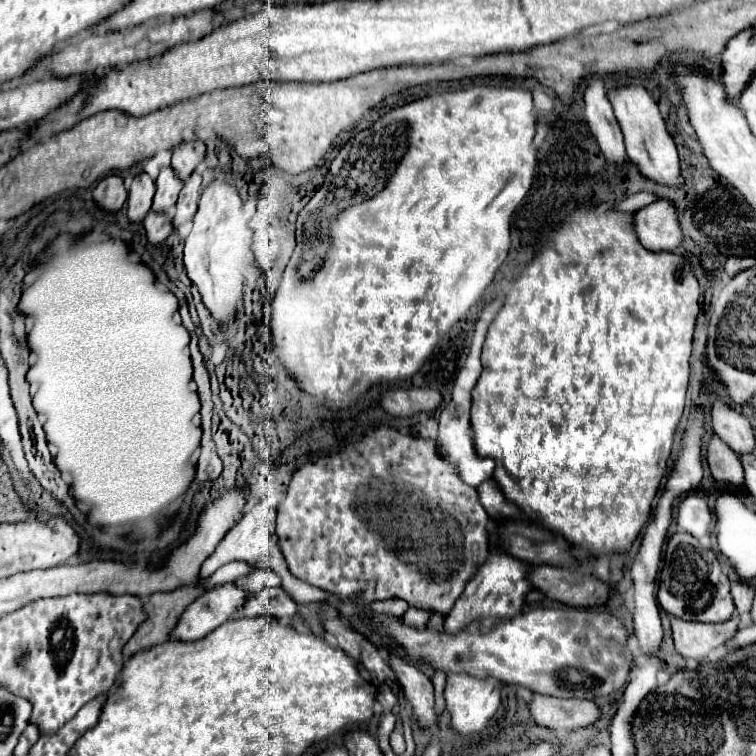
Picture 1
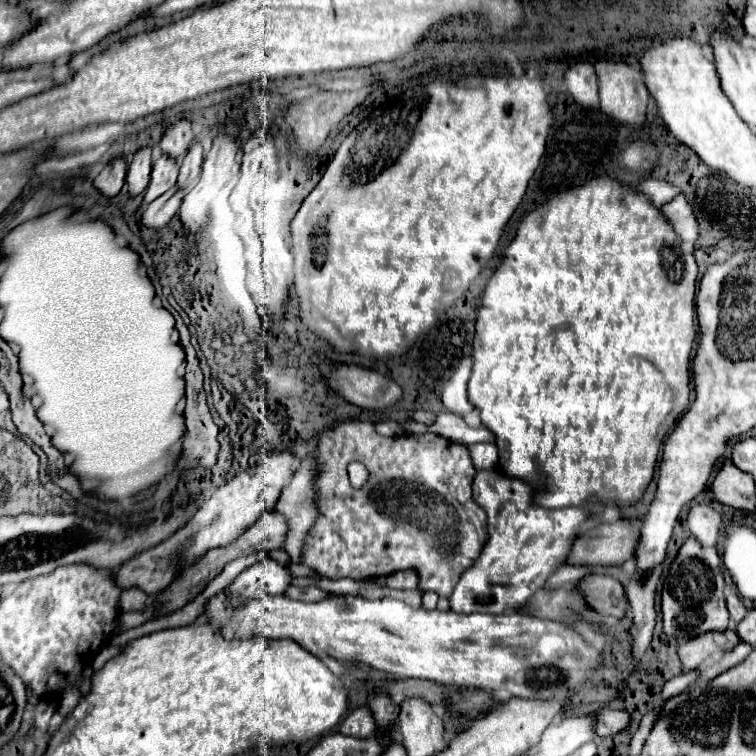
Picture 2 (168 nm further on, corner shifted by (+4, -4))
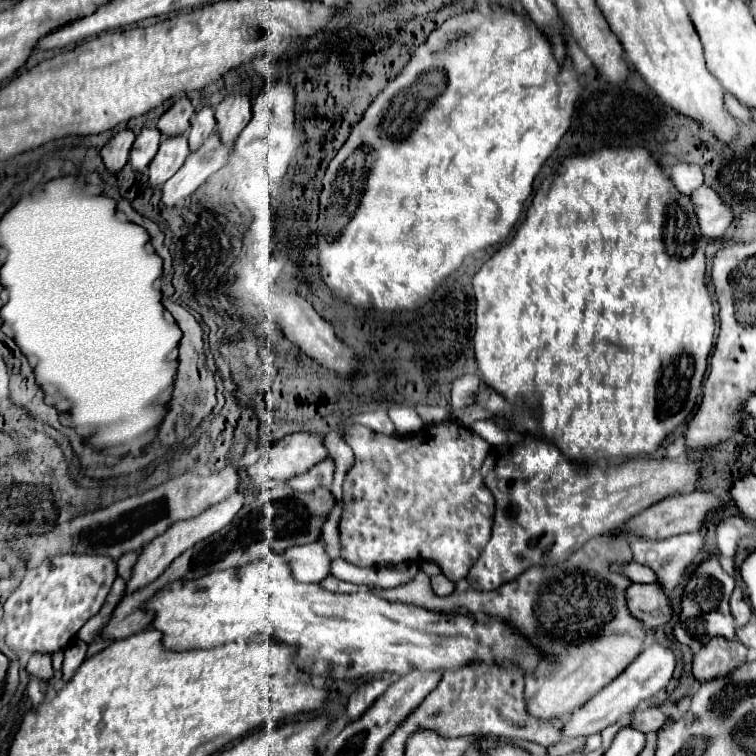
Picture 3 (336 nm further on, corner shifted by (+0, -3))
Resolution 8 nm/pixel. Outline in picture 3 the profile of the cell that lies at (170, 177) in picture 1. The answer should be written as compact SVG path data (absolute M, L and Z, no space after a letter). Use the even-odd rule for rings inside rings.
M185 135L163 137L161 147L149 165L149 185L159 187L167 179L171 179L179 171L179 167L185 163L187 155L189 155L189 147L187 147Z

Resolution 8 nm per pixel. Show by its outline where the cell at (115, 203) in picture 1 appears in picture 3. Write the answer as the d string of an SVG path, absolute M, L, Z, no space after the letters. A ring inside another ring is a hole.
M127 129L127 131L117 133L117 135L101 149L101 157L103 157L103 163L105 163L107 171L111 171L113 175L117 175L117 173L127 165L133 143L135 143L135 133Z

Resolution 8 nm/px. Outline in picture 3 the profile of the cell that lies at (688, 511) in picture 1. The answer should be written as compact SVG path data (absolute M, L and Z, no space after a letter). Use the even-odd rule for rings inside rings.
M729 515L729 517L723 517L717 521L717 529L715 529L715 535L717 535L717 549L719 553L727 555L727 557L733 557L735 555L735 549L737 549L737 543L751 535L747 523L743 517L739 515Z

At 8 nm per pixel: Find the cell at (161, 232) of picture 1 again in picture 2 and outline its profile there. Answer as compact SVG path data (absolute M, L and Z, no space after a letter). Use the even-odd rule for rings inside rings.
M173 186L165 194L155 198L153 202L149 202L143 212L143 224L149 228L163 228L179 210L183 196L185 196L185 188Z

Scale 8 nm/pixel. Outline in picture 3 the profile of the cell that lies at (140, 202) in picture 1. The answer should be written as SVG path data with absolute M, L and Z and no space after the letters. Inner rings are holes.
M143 129L137 135L133 149L131 149L131 155L129 155L133 171L137 171L137 173L147 171L151 159L157 155L159 143L161 143L161 133L157 129Z

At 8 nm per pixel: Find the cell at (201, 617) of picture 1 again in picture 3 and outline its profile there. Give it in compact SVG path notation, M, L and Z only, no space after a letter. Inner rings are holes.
M323 543L295 545L283 553L283 559L287 559L291 575L295 575L299 583L319 583L329 575L331 559L327 557Z

